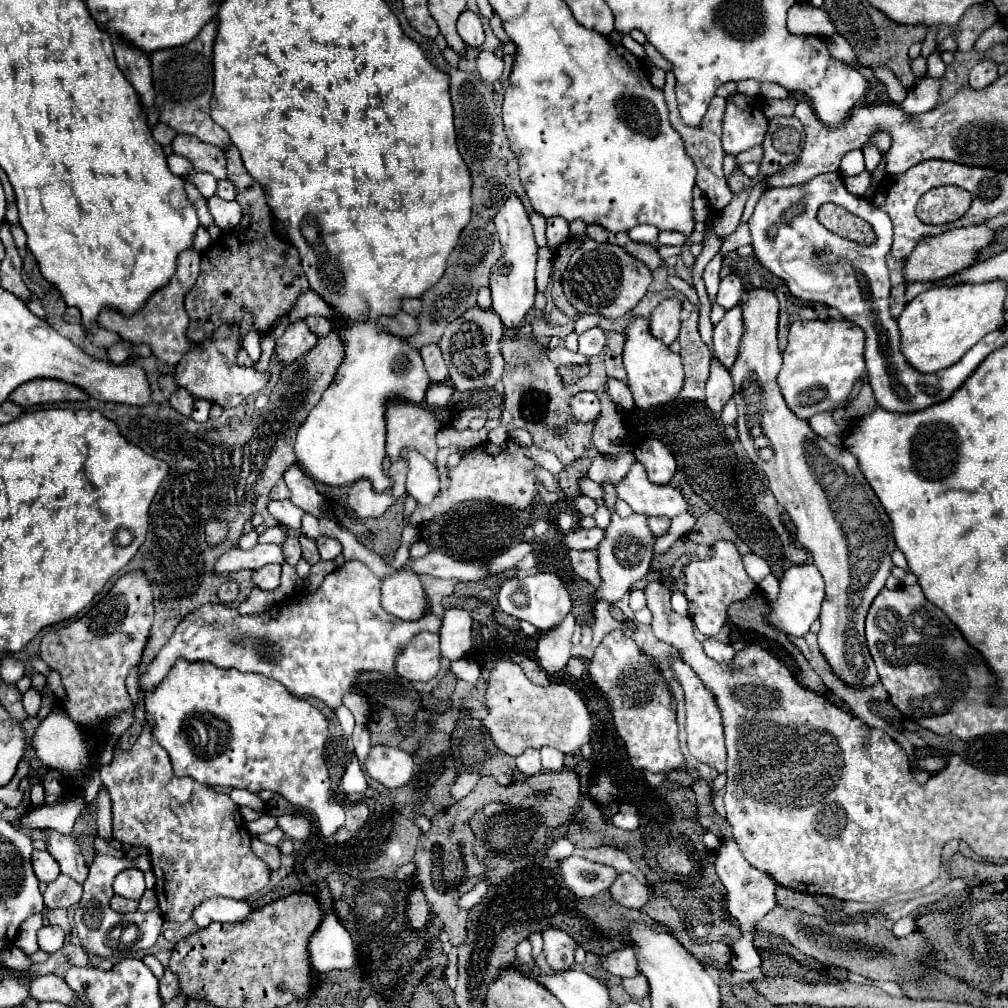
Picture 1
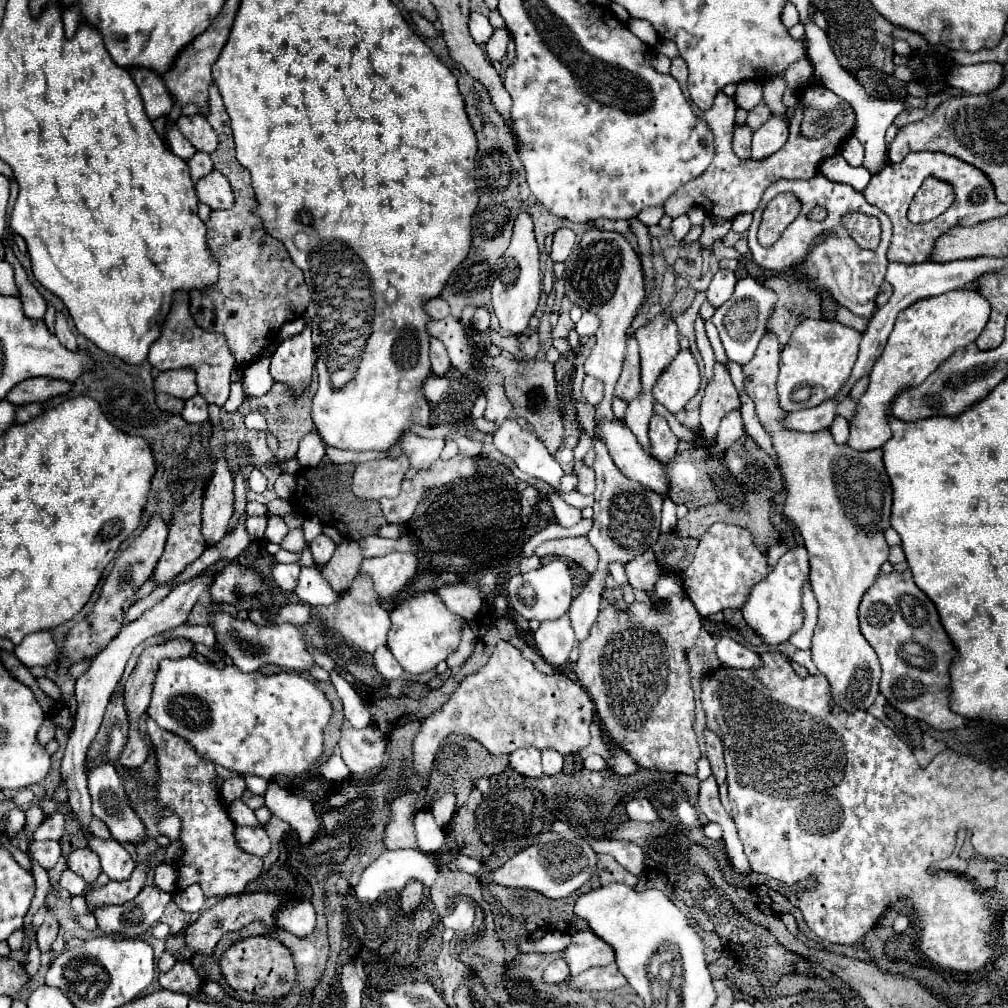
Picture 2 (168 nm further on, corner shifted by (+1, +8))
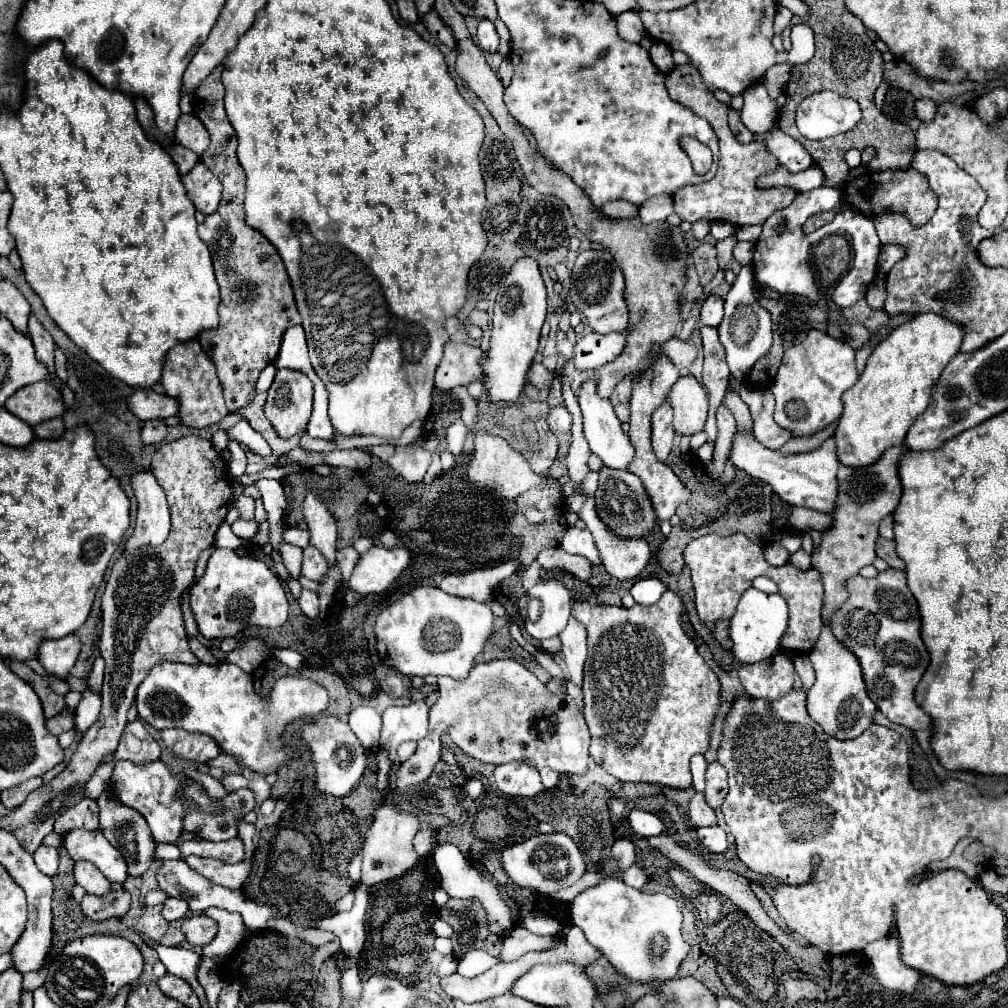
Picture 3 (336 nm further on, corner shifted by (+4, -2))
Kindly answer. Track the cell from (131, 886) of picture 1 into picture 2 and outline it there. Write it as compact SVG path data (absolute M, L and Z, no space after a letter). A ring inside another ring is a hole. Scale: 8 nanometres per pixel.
M95 836L95 838L89 840L89 848L99 856L101 868L111 880L123 882L135 870L135 862L129 856L129 852L119 842L115 842L113 838L101 840L101 838Z

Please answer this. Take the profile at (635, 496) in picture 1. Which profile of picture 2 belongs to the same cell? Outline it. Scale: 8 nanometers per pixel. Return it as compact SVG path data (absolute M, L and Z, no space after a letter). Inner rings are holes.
M603 422L597 428L597 434L605 440L615 466L627 476L629 480L645 486L651 492L661 496L669 490L669 480L665 474L663 464L659 464L651 454L637 442L633 432L615 422Z

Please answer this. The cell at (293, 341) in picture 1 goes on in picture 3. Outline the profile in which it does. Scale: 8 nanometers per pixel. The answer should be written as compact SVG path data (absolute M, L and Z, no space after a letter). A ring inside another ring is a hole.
M278 370L266 398L266 418L272 422L280 438L292 438L308 426L312 414L314 386L298 370Z

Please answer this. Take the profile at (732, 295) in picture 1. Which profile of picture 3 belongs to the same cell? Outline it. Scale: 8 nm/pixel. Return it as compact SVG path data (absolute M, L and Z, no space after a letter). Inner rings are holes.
M708 296L706 302L702 304L702 314L700 322L706 326L718 326L724 316L724 300L720 296Z

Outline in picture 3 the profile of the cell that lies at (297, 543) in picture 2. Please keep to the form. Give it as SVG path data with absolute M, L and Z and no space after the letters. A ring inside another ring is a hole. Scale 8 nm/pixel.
M282 542L282 558L284 558L284 564L288 568L288 572L292 574L292 578L300 578L300 562L302 562L302 548L298 546L292 546L292 544L286 544Z

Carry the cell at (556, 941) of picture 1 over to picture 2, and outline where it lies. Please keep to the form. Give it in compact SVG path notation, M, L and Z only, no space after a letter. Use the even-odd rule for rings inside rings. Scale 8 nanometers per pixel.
M563 958L553 960L553 962L545 968L545 974L543 974L545 982L549 982L549 984L563 982L567 976L569 976L569 968L567 968L567 964L565 964L565 960L563 960Z

